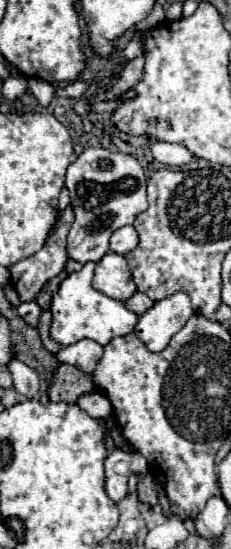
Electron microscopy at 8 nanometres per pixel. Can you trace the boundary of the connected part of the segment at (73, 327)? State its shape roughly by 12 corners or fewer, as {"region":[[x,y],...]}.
{"region":[[96,263],[52,297],[50,335],[62,345],[136,327],[136,313],[92,287]]}

